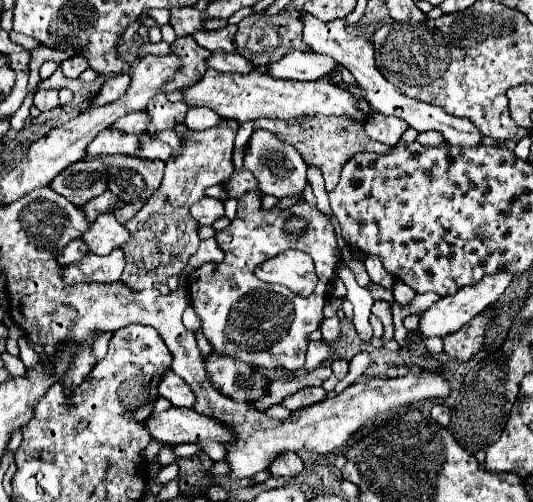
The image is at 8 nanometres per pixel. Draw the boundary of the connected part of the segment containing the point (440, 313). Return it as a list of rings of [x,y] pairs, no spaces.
[[[493,273],[491,277],[485,277],[485,281],[479,281],[475,287],[459,289],[451,297],[441,297],[437,303],[433,303],[427,311],[421,313],[419,317],[419,333],[423,337],[447,337],[447,333],[459,331],[465,323],[469,323],[475,315],[479,315],[487,305],[499,299],[499,295],[509,287],[511,283],[511,273]]]

